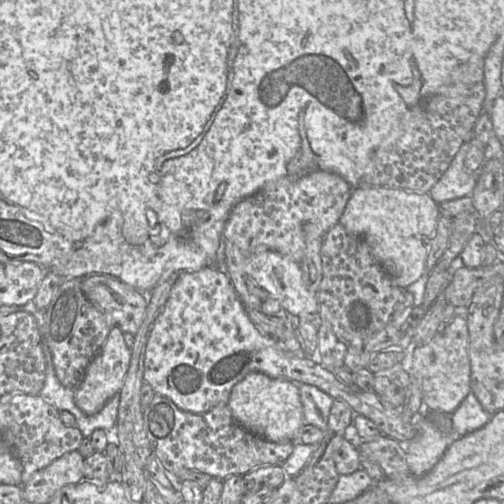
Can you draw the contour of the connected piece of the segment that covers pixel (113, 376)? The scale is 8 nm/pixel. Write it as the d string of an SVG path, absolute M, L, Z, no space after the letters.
M117 326L112 327L100 351L86 368L82 382L75 388L74 400L85 414L98 413L108 400L120 391L131 360L131 348L124 339L124 332Z

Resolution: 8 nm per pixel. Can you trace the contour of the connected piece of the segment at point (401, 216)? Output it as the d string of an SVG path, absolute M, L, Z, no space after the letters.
M360 185L353 188L339 223L366 241L375 260L405 290L426 273L430 243L440 216L439 204L429 193Z

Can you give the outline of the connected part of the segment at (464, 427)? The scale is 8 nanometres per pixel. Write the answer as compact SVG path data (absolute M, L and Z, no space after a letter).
M471 392L451 414L455 437L464 436L485 426L492 418Z

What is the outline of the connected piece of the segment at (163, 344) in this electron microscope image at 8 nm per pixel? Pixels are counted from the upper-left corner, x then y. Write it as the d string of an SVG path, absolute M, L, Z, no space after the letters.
M220 264L180 273L149 336L144 358L144 381L150 384L156 394L169 398L180 409L203 413L219 403L228 403L232 388L251 372L315 386L334 400L346 402L356 414L373 421L381 434L401 444L406 444L416 435L414 425L403 419L400 409L382 401L374 391L365 392L355 385L341 383L332 372L313 362L310 357L296 356L283 350L274 338L263 334L247 315L244 304Z

